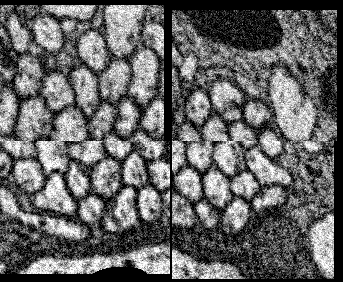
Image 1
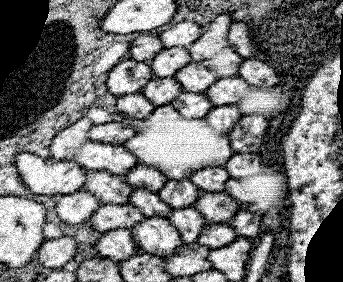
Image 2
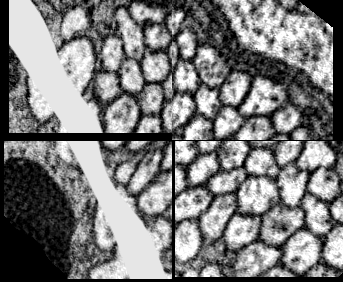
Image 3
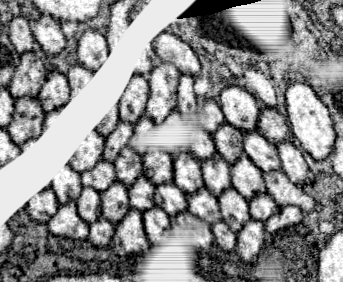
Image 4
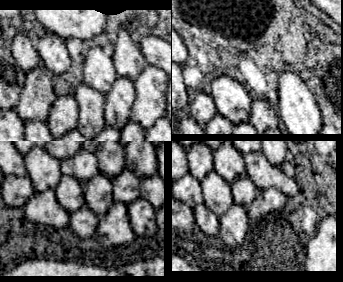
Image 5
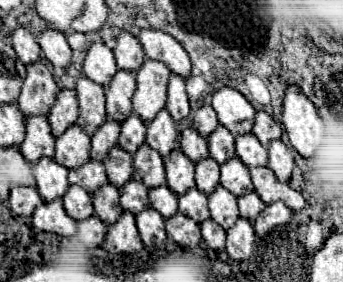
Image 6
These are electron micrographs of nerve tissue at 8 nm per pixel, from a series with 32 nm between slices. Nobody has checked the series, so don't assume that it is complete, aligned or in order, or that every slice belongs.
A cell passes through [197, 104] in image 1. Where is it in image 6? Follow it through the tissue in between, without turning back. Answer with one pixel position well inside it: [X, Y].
[206, 119]

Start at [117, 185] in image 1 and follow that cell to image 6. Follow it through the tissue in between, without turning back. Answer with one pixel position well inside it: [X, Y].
[107, 200]

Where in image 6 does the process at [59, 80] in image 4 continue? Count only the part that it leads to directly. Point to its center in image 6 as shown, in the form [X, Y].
[65, 113]

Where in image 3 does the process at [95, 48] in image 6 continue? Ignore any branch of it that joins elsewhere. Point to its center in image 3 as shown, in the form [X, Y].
[186, 241]

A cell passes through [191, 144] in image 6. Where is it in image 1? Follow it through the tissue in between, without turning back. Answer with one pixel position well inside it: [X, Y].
[189, 138]

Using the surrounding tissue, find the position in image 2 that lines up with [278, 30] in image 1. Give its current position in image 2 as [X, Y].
[57, 22]

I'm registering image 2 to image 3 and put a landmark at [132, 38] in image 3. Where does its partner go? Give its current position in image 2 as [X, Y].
[212, 43]

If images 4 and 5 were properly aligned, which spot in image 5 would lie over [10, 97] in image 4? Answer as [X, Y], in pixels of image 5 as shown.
[19, 116]

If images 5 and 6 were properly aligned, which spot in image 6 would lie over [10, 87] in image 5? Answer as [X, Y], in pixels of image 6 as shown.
[11, 77]

